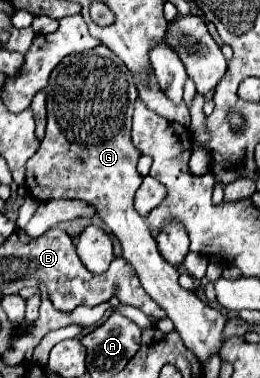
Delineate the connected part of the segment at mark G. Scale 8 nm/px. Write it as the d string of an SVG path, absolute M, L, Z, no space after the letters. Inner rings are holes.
M100 45L100 47L96 47L96 49L90 49L90 51L84 51L84 53L76 53L76 55L64 57L64 59L56 65L56 69L52 71L52 75L50 75L50 81L48 81L48 85L46 85L46 95L48 95L48 129L46 129L46 137L42 139L42 145L40 145L40 149L36 151L36 155L26 163L26 175L28 175L28 191L30 191L30 195L36 197L38 201L50 201L50 199L84 199L86 203L90 203L90 205L98 211L98 217L110 227L110 231L112 231L112 233L118 237L118 241L122 243L124 259L134 267L134 271L136 271L136 275L138 275L138 279L140 279L144 291L146 291L146 293L148 293L148 295L168 313L168 317L172 319L172 323L174 323L174 327L176 327L176 331L178 331L182 343L184 343L200 361L206 361L206 357L210 357L212 353L218 353L218 351L220 351L220 347L222 347L222 339L220 339L220 337L222 337L222 329L224 329L228 317L226 317L218 307L212 307L212 305L200 301L192 291L186 291L186 289L182 289L182 287L178 285L178 275L180 275L178 269L172 267L172 265L158 253L156 239L152 237L152 233L150 233L150 229L148 229L144 217L138 215L138 211L134 209L134 195L136 195L138 187L142 185L142 175L136 171L136 163L138 163L140 151L134 147L134 143L132 143L132 139L130 139L132 111L134 111L134 101L136 101L136 97L138 97L138 91L136 91L136 83L134 83L132 73L126 69L126 65L122 63L122 59L118 59L106 45Z

